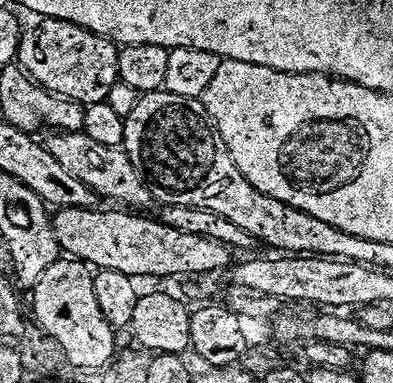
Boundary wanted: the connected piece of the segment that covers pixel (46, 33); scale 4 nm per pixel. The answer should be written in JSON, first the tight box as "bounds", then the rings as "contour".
{"bounds":[16,17,117,107],"contour":[[[42,17],[33,29],[25,28],[20,35],[16,61],[21,69],[41,88],[67,101],[79,101],[87,107],[108,100],[110,87],[117,81],[117,46],[108,38],[78,27],[69,21]]]}

